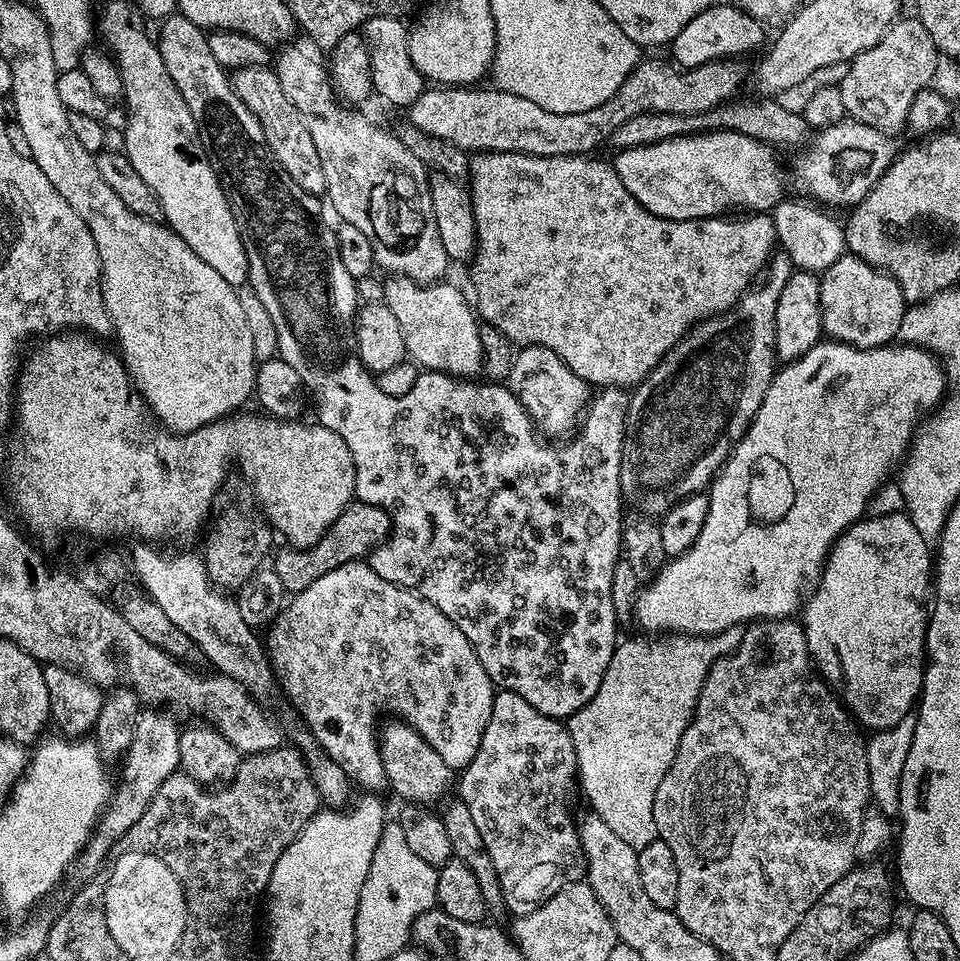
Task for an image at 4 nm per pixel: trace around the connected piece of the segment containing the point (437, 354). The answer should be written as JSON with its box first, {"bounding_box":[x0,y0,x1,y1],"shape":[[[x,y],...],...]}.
{"bounding_box":[383,274,484,378],"shape":[[[395,274],[389,275],[383,283],[383,303],[388,305],[390,314],[398,318],[398,326],[402,326],[404,351],[421,369],[430,372],[444,372],[447,376],[457,378],[476,378],[481,375],[484,366],[480,338],[481,325],[478,323],[477,313],[467,295],[464,297],[454,285],[448,284],[449,282],[417,286],[410,278]]]}

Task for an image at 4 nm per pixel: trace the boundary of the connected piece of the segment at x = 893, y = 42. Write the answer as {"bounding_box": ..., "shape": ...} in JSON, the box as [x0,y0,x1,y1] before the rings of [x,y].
{"bounding_box":[838,18,938,134],"shape":[[[919,18],[904,19],[897,19],[877,44],[851,60],[846,78],[838,86],[847,115],[885,134],[896,134],[907,125],[914,98],[936,76],[938,53],[934,38],[930,38]]]}

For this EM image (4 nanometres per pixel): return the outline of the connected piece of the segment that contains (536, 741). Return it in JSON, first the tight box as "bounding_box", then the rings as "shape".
{"bounding_box":[458,691,585,918],"shape":[[[497,691],[478,754],[474,754],[468,767],[459,773],[458,796],[466,802],[466,810],[470,810],[482,834],[482,842],[486,842],[490,862],[494,862],[502,886],[503,907],[509,908],[513,917],[519,918],[538,910],[538,906],[554,898],[554,894],[585,875],[580,830],[568,809],[568,795],[572,786],[574,790],[577,780],[576,751],[567,727],[557,717],[534,710],[526,698],[513,692]]]}

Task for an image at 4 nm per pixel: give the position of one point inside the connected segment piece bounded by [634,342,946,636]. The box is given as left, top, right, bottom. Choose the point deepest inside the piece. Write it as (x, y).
(833, 424)

